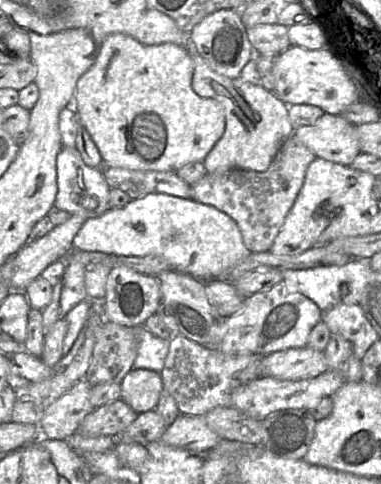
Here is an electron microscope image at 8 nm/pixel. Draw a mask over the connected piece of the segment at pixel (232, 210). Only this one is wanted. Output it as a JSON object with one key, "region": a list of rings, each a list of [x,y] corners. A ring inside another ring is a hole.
{"region":[[[292,134],[283,142],[266,170],[231,169],[219,175],[207,174],[192,186],[192,199],[211,205],[234,219],[244,245],[251,253],[269,252],[315,158],[315,154]]]}

